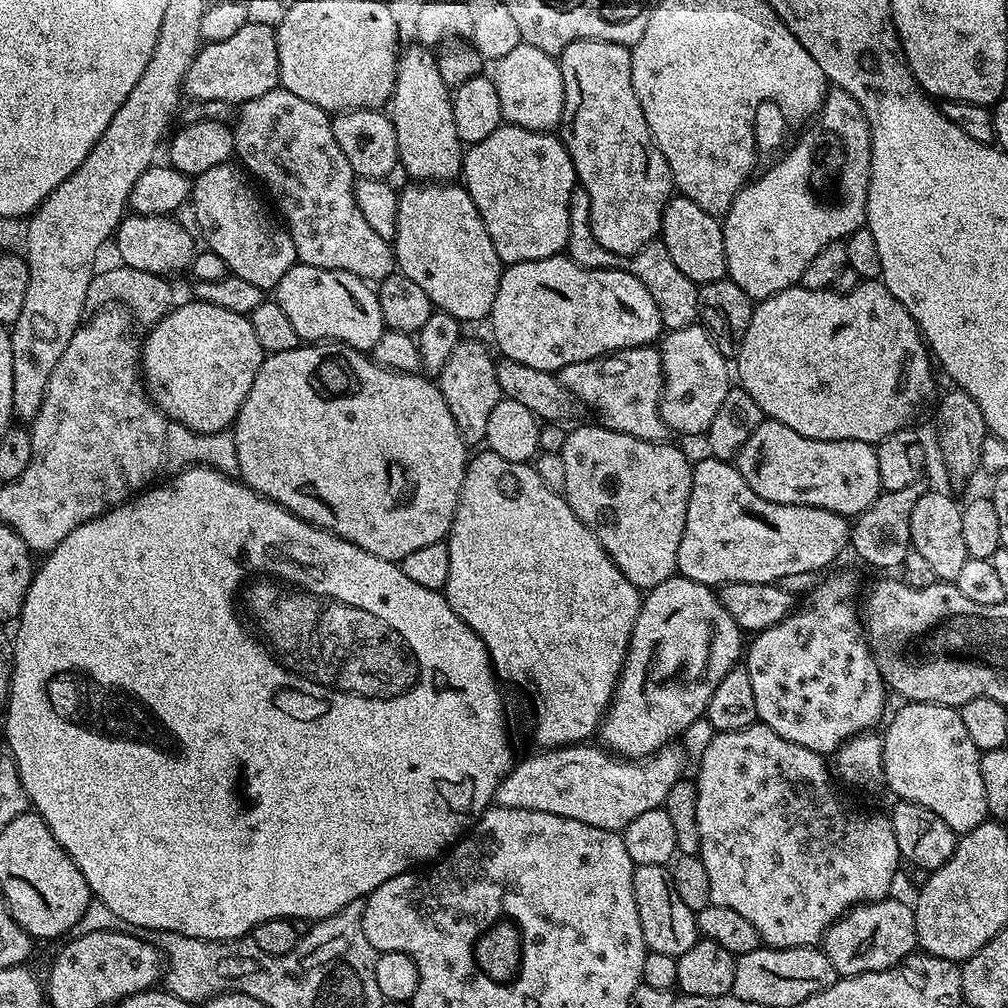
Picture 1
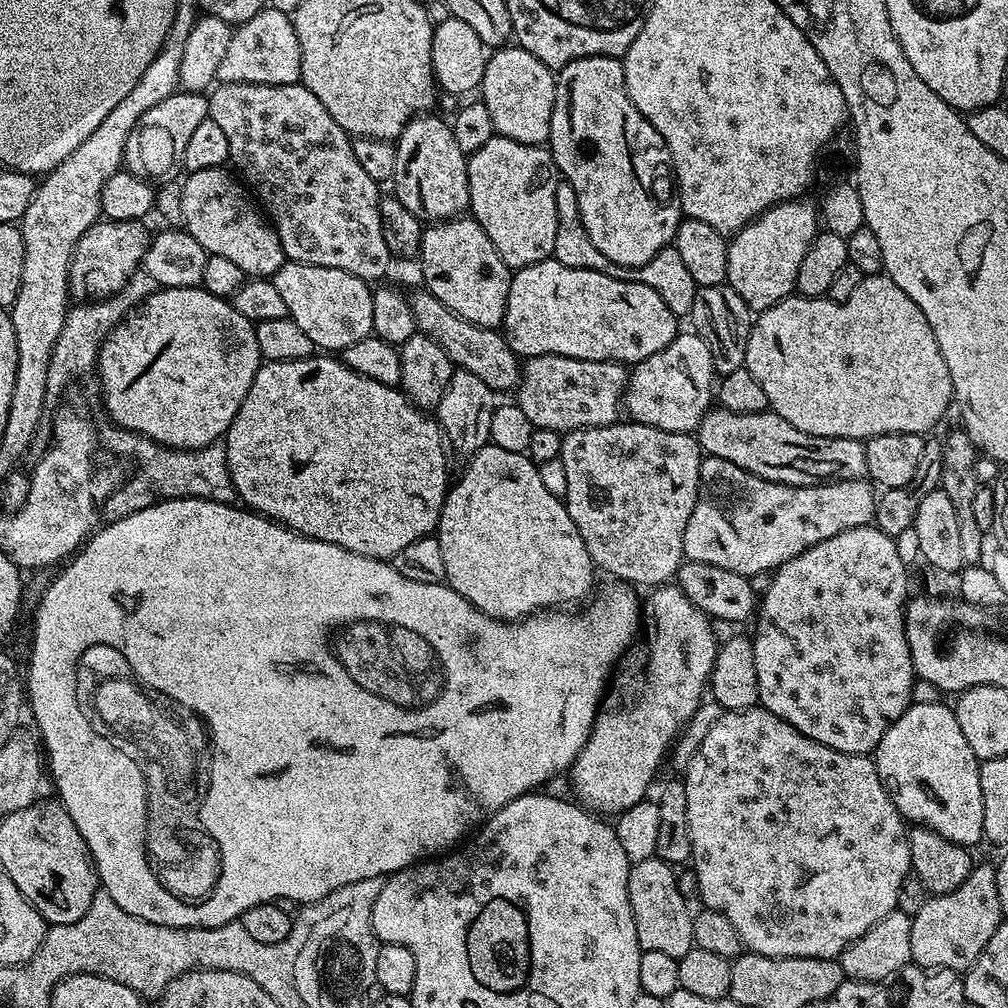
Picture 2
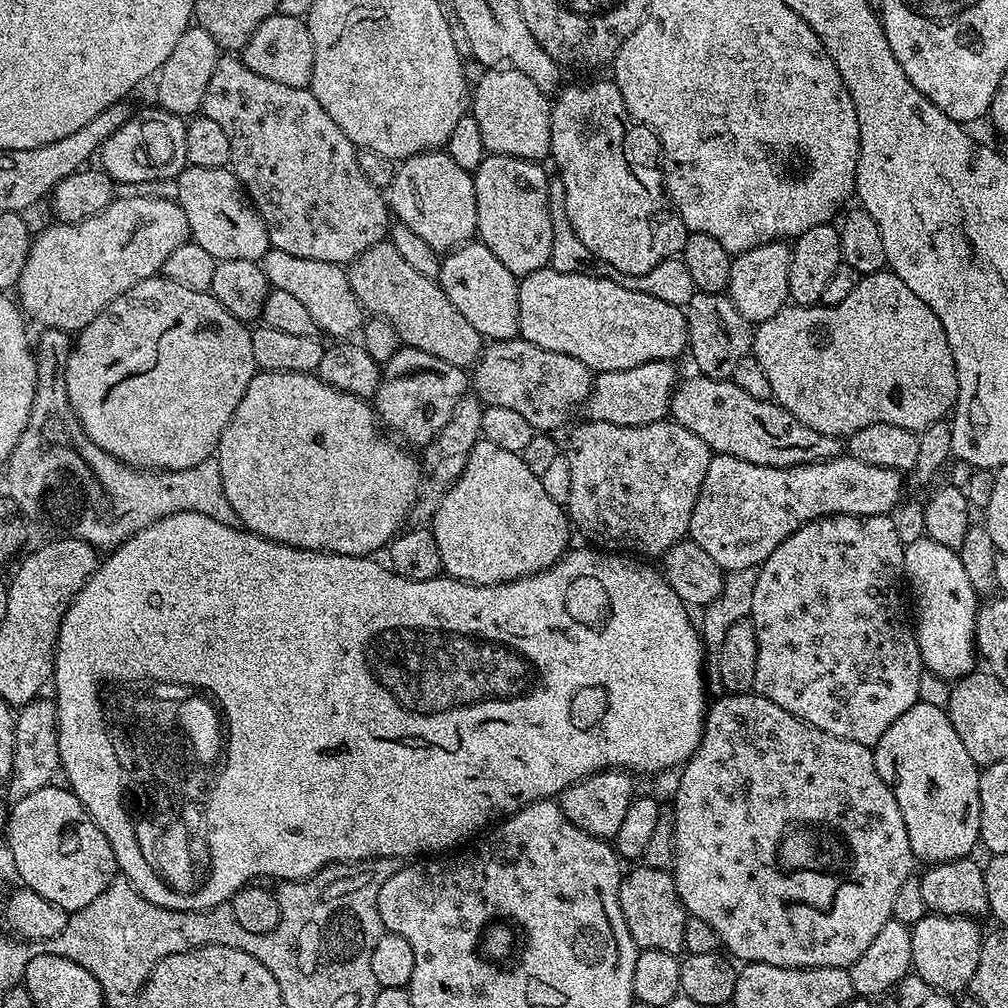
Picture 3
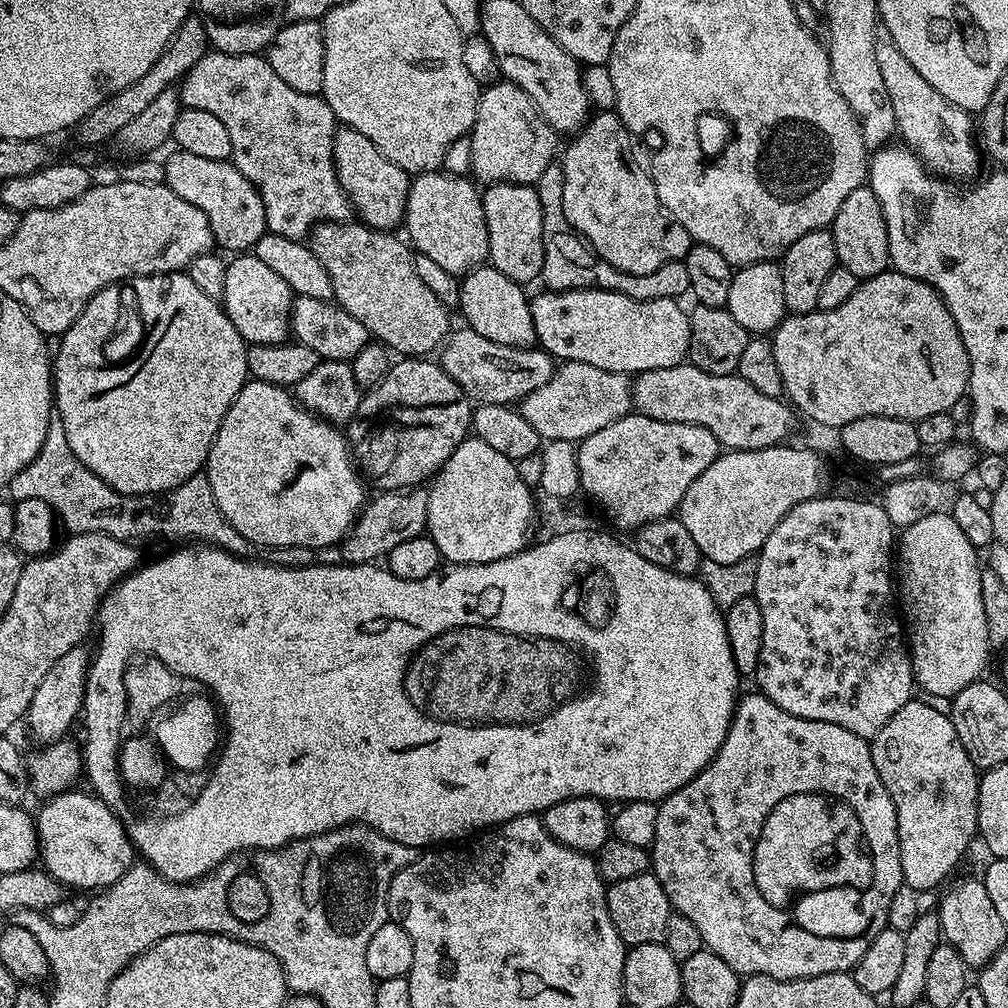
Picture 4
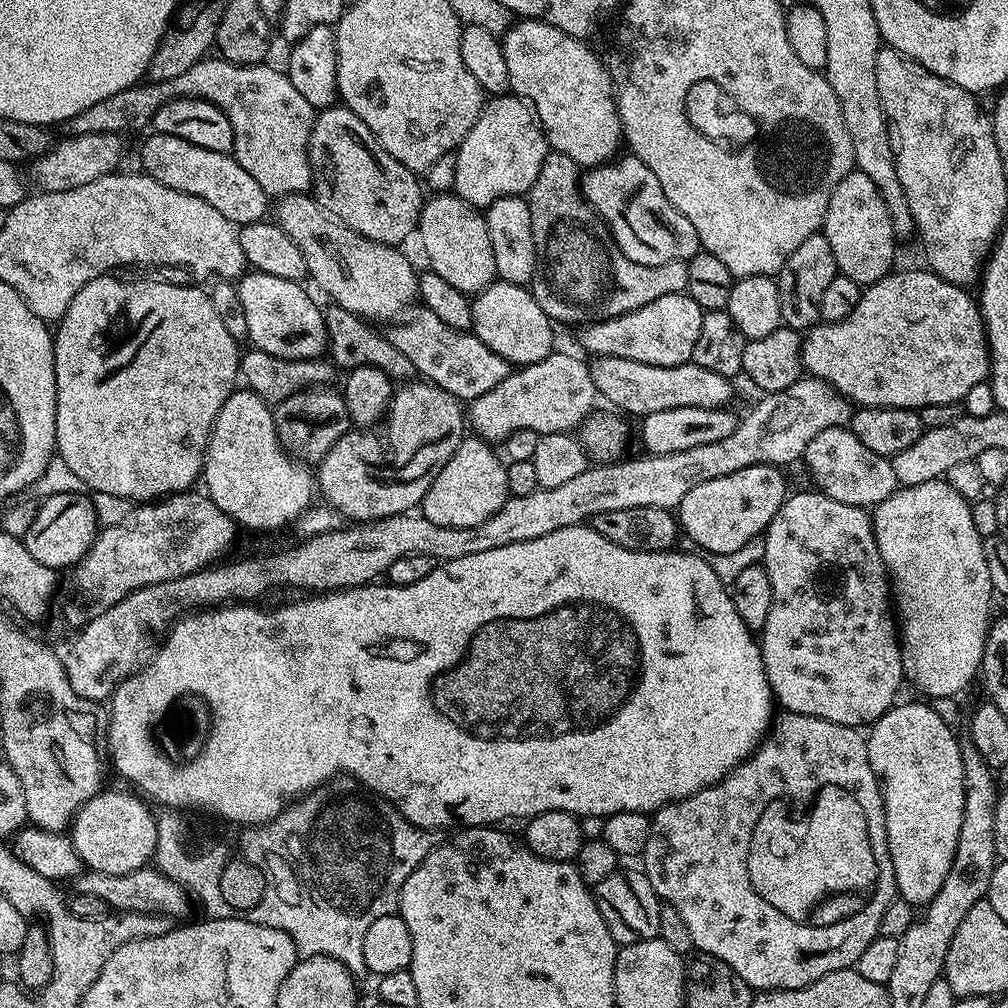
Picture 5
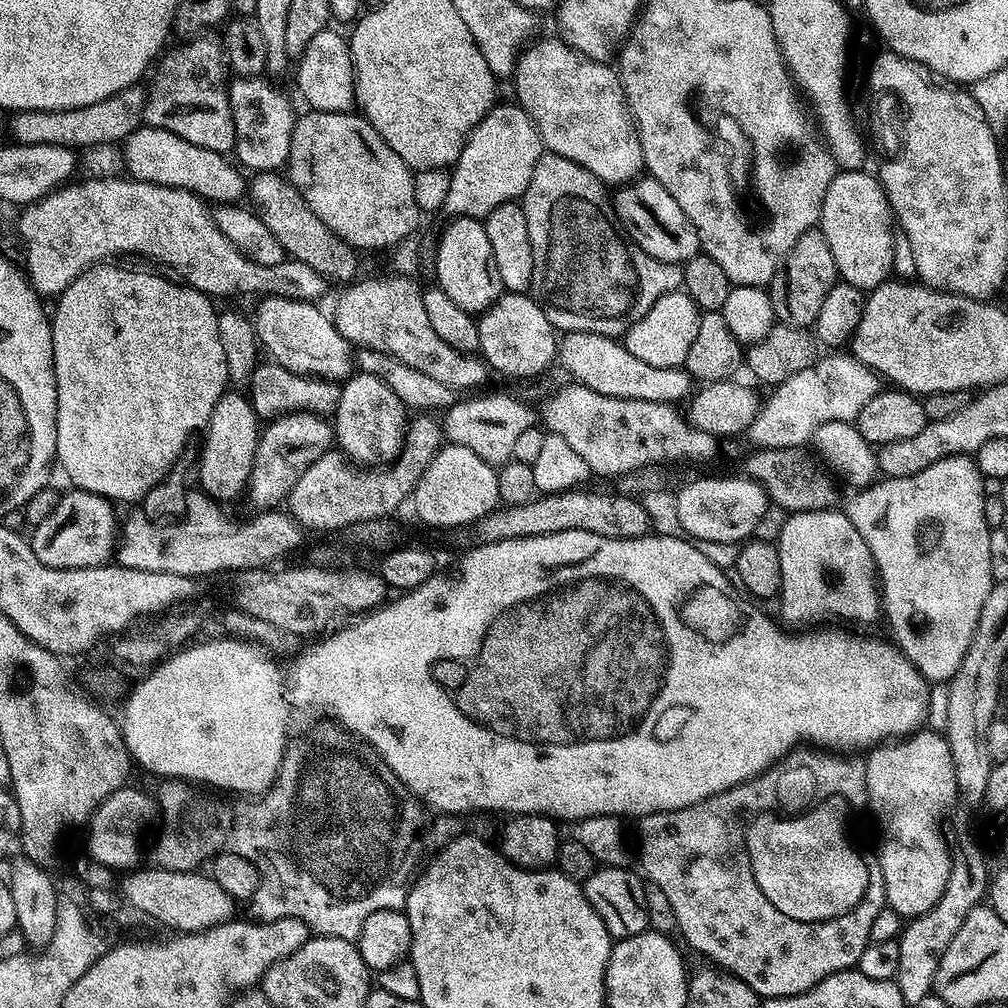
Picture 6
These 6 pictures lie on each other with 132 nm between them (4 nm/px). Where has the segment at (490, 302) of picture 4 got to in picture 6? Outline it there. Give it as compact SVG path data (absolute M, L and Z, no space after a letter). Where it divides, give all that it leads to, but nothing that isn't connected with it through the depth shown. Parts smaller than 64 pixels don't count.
M504 292L478 320L479 355L493 373L526 380L546 371L558 356L558 329L531 295Z

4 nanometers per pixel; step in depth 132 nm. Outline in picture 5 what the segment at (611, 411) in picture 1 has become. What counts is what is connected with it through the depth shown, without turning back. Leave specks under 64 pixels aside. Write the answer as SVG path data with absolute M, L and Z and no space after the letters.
M421 307L419 311L413 311L403 322L393 323L386 335L391 344L398 346L398 350L410 358L417 373L427 383L437 384L461 402L471 402L486 394L486 390L494 390L498 382L508 377L510 365L506 358L498 358L498 354L494 354L486 342L473 336L471 331L459 332L446 326L446 322L442 322L426 307Z

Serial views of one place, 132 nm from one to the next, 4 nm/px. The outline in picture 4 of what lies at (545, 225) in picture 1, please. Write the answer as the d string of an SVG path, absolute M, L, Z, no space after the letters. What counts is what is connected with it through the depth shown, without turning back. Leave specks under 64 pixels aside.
M490 184L483 189L486 230L490 234L488 260L506 278L521 286L528 286L531 280L539 281L544 271L544 207L535 187L530 184Z

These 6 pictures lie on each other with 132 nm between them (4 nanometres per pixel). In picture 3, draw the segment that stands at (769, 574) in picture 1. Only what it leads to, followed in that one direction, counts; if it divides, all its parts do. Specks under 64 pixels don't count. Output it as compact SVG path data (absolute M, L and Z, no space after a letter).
M716 454L706 470L698 502L694 502L694 514L688 527L690 539L702 546L702 550L706 550L706 554L710 554L710 558L714 558L714 562L718 562L718 566L728 572L756 568L770 554L774 554L774 550L778 550L778 546L790 538L794 530L811 520L823 516L889 515L901 503L900 491L904 484L906 488L906 480L901 473L886 470L882 466L866 466L866 462L858 462L858 458L847 454L817 464L789 468L758 466L754 462L742 462L742 458Z

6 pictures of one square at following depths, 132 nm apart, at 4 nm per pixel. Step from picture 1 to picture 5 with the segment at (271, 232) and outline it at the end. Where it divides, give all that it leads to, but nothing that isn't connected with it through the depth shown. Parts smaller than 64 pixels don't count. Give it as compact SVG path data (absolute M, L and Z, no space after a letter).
M153 131L152 136L144 140L140 148L140 160L144 163L143 171L153 176L162 186L170 186L170 190L178 190L186 194L194 194L194 198L202 198L202 202L210 202L218 214L229 224L243 226L258 224L265 219L264 211L270 208L270 198L242 170L235 155L206 150L206 146L194 146L194 142L186 142L186 138L174 138L174 134L162 134Z

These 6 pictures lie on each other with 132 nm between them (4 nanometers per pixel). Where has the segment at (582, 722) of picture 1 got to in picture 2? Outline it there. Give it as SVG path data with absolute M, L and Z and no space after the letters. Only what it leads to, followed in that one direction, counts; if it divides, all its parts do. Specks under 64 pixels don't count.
M491 442L483 448L476 449L467 461L468 469L460 476L460 481L449 487L448 495L444 498L444 509L440 512L440 523L438 525L438 539L442 546L442 559L446 566L444 579L449 588L453 588L466 602L473 604L482 614L486 614L495 620L507 620L515 622L523 620L526 616L539 613L541 610L556 610L561 606L572 606L575 600L587 601L593 595L592 572L594 565L590 554L586 550L586 542L582 542L582 534L578 534L578 526L574 526L574 518L570 518L568 507L564 505L561 497L550 494L546 485L540 477L540 469L528 459L523 452L511 452L502 450L502 446Z

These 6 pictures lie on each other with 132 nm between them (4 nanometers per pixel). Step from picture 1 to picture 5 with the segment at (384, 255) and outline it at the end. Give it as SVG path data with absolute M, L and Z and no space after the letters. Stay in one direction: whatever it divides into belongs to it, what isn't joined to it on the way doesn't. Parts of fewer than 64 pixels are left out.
M223 58L212 59L199 60L197 64L190 66L190 70L186 70L186 74L178 74L178 78L170 78L166 82L156 80L141 82L135 84L133 88L127 88L118 94L113 94L111 98L106 98L103 102L90 106L90 110L82 110L82 114L67 121L66 128L69 128L67 131L73 136L129 134L128 132L136 132L139 128L145 127L147 129L151 125L154 114L158 114L158 110L162 110L162 106L166 106L171 100L185 98L205 100L218 106L218 110L222 110L222 114L226 114L226 118L230 122L230 130L234 134L232 152L236 161L242 166L242 170L246 170L246 174L250 174L250 178L254 178L254 182L258 182L258 186L262 186L262 190L269 198L289 196L295 192L307 193L312 186L312 167L308 157L308 143L312 127L316 121L317 109L312 108L310 102L306 102L306 98L302 98L302 94L298 94L294 82L290 82L287 71L280 69L279 72L278 69L271 68L271 63L235 64Z

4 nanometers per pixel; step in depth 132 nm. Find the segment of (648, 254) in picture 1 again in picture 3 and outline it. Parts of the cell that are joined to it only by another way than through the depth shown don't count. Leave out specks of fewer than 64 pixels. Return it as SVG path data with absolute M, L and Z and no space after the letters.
M558 178L548 181L548 209L552 219L552 249L550 258L551 267L562 274L585 274L591 273L593 276L604 276L610 282L618 282L618 286L626 286L626 290L634 290L642 294L650 294L654 298L662 298L662 302L670 302L670 306L684 308L690 302L690 298L695 294L694 278L690 278L690 270L686 270L683 259L673 258L658 262L654 270L650 270L645 276L635 276L634 274L622 274L622 270L614 270L614 266L599 263L586 246L582 246L582 238L574 234L570 222L566 218L566 206L564 205L564 184Z

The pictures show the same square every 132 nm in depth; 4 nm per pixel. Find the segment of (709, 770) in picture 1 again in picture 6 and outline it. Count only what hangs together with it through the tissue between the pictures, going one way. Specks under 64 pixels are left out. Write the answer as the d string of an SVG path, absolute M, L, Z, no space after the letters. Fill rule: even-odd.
M793 750L779 761L775 766L766 772L747 780L744 784L734 786L725 792L714 794L697 804L686 806L682 810L670 810L669 812L655 812L649 816L639 817L640 832L644 837L638 840L638 864L644 867L643 875L651 883L666 894L670 901L670 906L674 908L674 918L679 935L684 935L684 940L696 952L701 952L704 956L709 956L713 960L713 965L719 966L723 971L736 976L746 986L750 986L762 998L774 996L797 996L806 990L810 990L818 982L822 982L830 974L838 974L856 968L858 958L862 958L862 950L870 942L870 926L874 922L874 917L878 915L878 910L886 907L884 898L884 880L878 880L878 876L868 874L866 868L862 866L859 847L852 845L850 828L838 828L838 818L834 816L820 816L816 812L838 812L849 821L853 819L853 800L863 801L866 793L866 774L863 763L858 759L845 758L840 754L829 754L820 750ZM804 751L804 752L800 752ZM812 788L818 790L818 804L824 800L816 812L812 812ZM842 798L842 800L840 800ZM830 820L834 820L834 846L832 846L832 828ZM648 876L649 877L648 877Z

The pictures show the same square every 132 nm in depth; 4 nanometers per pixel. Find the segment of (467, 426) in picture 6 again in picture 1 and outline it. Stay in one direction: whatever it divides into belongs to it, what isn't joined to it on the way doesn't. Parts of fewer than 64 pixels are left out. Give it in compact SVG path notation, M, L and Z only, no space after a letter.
M703 324L671 329L659 341L660 361L664 371L664 389L660 395L660 413L673 433L696 436L707 433L714 414L722 406L730 387L730 360L712 341Z

